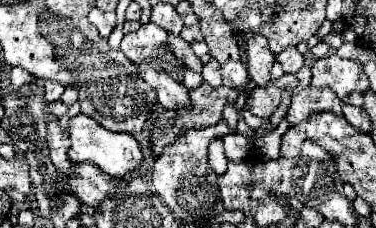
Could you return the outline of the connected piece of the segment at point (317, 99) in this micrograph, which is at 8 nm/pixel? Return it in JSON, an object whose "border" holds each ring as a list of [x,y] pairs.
{"border":[[[304,88],[296,96],[292,96],[292,104],[288,108],[288,122],[290,126],[300,124],[302,120],[310,118],[318,112],[332,112],[342,116],[342,106],[338,96],[330,92],[330,88]]]}

